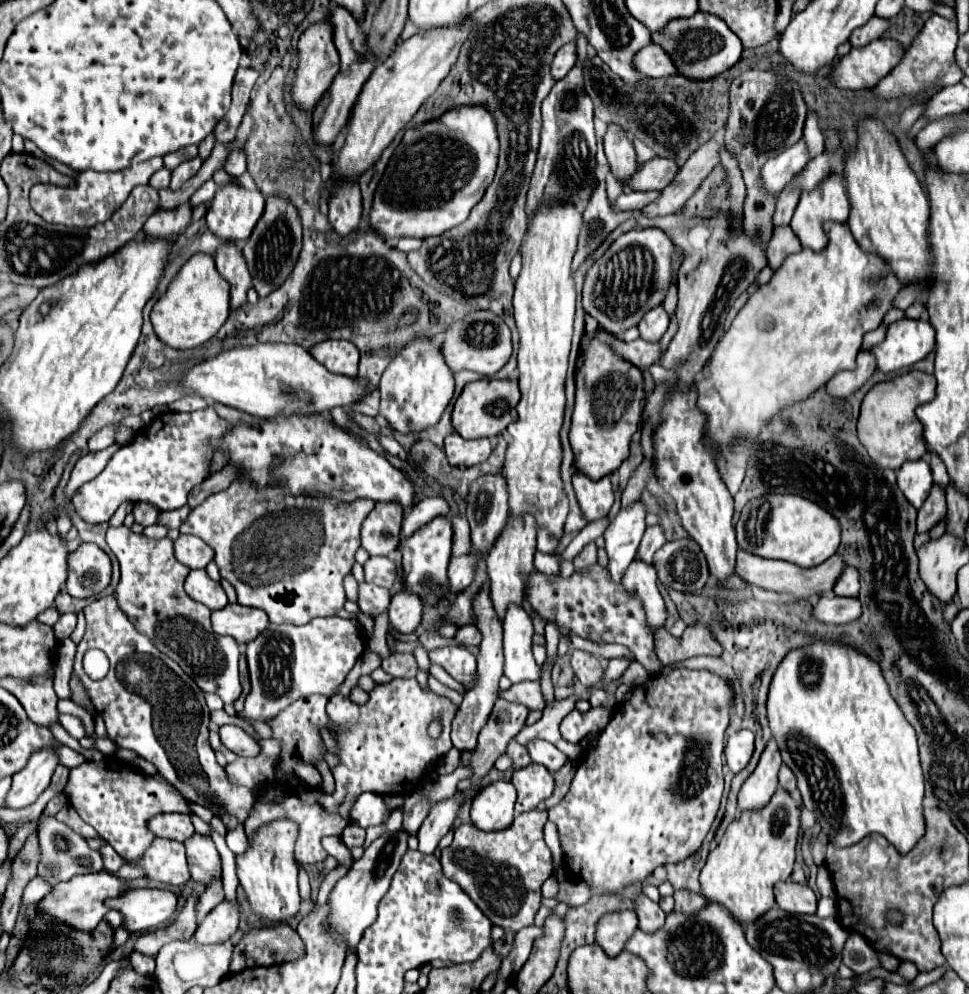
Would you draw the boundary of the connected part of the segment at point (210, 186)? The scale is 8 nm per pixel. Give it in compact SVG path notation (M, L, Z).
M210 179L208 183L204 183L192 197L190 197L190 205L192 207L198 207L198 205L208 205L212 199L214 199L214 193L216 193L218 185Z

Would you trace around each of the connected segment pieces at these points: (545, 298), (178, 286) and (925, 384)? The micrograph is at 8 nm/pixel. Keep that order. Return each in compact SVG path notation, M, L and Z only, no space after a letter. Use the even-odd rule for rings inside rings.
M572 205L542 209L534 215L522 243L522 271L516 279L514 319L520 333L518 371L522 399L516 407L518 421L508 425L510 443L502 465L508 489L510 515L534 515L538 533L538 551L554 553L568 515L568 497L560 477L562 443L560 429L564 423L564 379L568 369L576 291L570 263L576 251L582 213Z
M206 253L192 255L176 273L166 293L152 309L152 327L156 335L174 349L192 349L218 333L230 315L230 285L220 277L214 257Z
M910 371L892 381L878 383L866 393L858 419L858 439L876 465L880 465L882 469L898 471L906 461L916 461L926 453L922 439L922 423L916 419L914 409L922 403L932 401L934 397L934 375L926 375L920 371Z

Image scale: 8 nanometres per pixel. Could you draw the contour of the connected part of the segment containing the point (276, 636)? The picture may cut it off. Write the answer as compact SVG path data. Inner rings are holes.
M342 617L312 619L300 627L268 625L246 645L252 691L240 711L240 719L266 723L300 697L314 693L330 697L362 655L364 645L364 635Z

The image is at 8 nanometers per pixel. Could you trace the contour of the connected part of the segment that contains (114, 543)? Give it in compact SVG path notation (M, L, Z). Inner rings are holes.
M110 527L106 543L120 563L120 583L114 591L118 607L128 615L132 625L146 635L156 647L174 659L202 691L216 693L226 705L232 705L242 687L238 681L240 645L232 637L222 637L212 631L210 609L192 601L184 591L188 567L176 561L172 541L146 539L132 533L128 527Z

